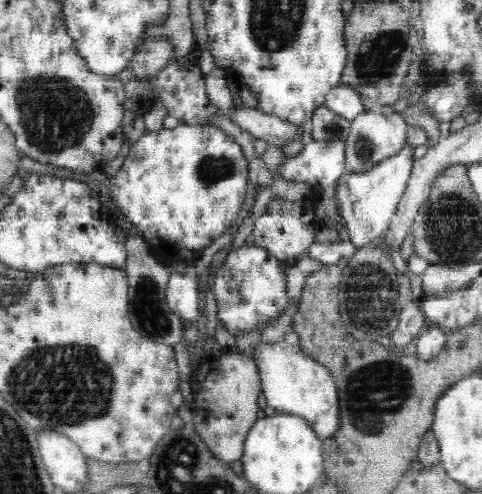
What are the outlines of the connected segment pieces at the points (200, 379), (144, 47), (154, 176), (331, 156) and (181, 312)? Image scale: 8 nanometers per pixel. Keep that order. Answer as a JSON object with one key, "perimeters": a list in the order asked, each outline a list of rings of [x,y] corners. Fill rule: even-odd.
{"perimeters":[[[[241,355],[240,360],[211,358],[199,363],[190,377],[193,394],[192,426],[216,459],[231,464],[243,457],[243,446],[251,426],[258,420],[258,396],[261,392],[259,371],[253,359]]],[[[166,38],[144,40],[135,50],[130,61],[136,80],[142,82],[146,77],[156,74],[176,59],[174,46]]],[[[179,124],[174,129],[165,129],[146,132],[142,135],[138,141],[133,145],[130,145],[128,156],[126,156],[123,165],[120,169],[114,172],[114,176],[108,178],[107,185],[114,203],[117,204],[120,209],[126,215],[126,226],[132,226],[138,228],[138,232],[146,245],[148,246],[149,253],[154,256],[164,266],[174,266],[174,269],[178,270],[179,265],[186,263],[195,263],[201,256],[202,251],[206,250],[209,246],[212,246],[212,242],[215,242],[222,234],[226,232],[238,232],[240,226],[231,226],[238,217],[240,217],[242,204],[245,201],[245,192],[248,180],[248,160],[244,157],[240,146],[226,133],[226,131],[216,127],[210,126],[188,126],[187,124]]],[[[310,140],[300,154],[286,157],[278,170],[282,180],[306,182],[308,186],[322,186],[332,195],[338,179],[344,175],[345,143]]],[[[168,273],[169,282],[165,287],[166,300],[171,311],[189,325],[198,316],[198,285],[193,273]]]]}

